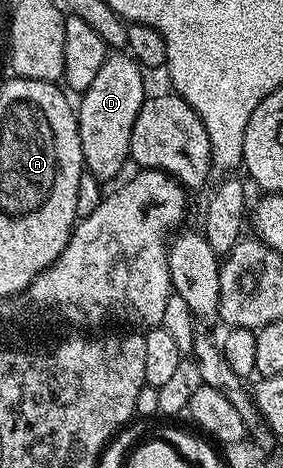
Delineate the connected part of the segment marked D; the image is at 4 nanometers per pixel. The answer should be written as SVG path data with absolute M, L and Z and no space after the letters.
M115 52L103 63L101 72L97 72L97 80L89 84L89 88L82 91L83 98L77 102L77 117L79 120L79 135L81 136L81 152L83 153L83 165L86 173L92 179L105 184L110 178L115 178L123 170L123 165L128 165L129 155L131 153L131 129L133 120L137 120L137 112L142 108L145 101L143 94L143 74L138 62L130 56L124 56L122 53Z

